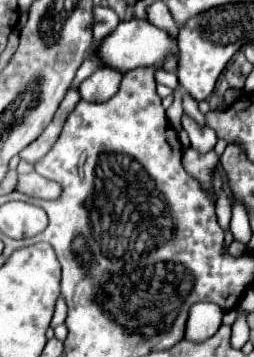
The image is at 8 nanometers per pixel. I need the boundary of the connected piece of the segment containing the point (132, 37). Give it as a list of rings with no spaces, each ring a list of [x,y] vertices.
[[[142,19],[122,21],[104,41],[94,45],[94,57],[102,63],[102,67],[118,71],[118,73],[128,73],[136,67],[146,67],[146,65],[160,65],[164,55],[170,51],[178,53],[176,41],[172,41],[166,31],[162,31]]]

